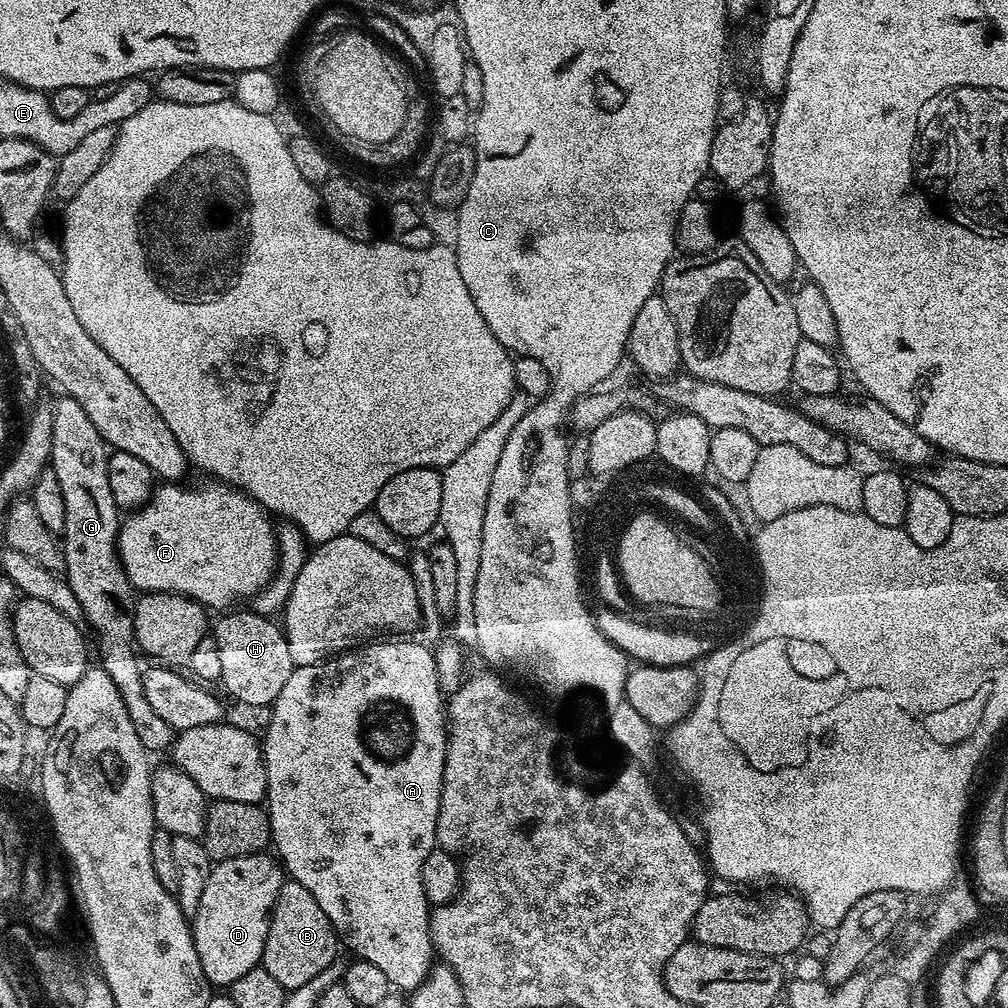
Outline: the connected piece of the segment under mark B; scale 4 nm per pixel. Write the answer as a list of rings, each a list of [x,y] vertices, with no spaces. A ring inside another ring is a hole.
[[[285,879],[272,907],[272,917],[268,919],[262,961],[266,974],[271,974],[278,981],[278,986],[285,990],[306,986],[310,978],[318,978],[322,970],[337,963],[336,944],[338,945],[338,937],[330,918],[326,918],[326,913],[322,906],[318,906],[314,894],[310,894],[310,890],[306,890],[306,886],[296,880]]]

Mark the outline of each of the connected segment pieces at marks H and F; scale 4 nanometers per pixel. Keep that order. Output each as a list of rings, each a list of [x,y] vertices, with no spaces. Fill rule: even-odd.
[[[232,610],[227,614],[221,615],[224,616],[220,621],[215,621],[214,624],[214,635],[216,641],[218,642],[218,655],[220,655],[220,661],[222,661],[222,674],[220,675],[219,683],[224,684],[224,688],[237,700],[240,704],[249,704],[252,708],[260,708],[263,706],[270,706],[278,698],[278,693],[282,691],[282,686],[286,686],[286,678],[290,678],[290,674],[293,670],[293,665],[290,660],[289,647],[287,645],[287,638],[284,636],[283,627],[275,619],[269,618],[267,616],[260,615],[259,612],[255,610],[249,610],[249,612],[236,612],[240,610]]]
[[[215,478],[205,484],[183,488],[180,482],[164,482],[153,487],[146,503],[123,517],[116,547],[120,561],[137,593],[176,592],[204,605],[205,609],[228,610],[239,600],[255,597],[265,588],[276,570],[276,533],[268,509],[251,500],[245,492]]]

